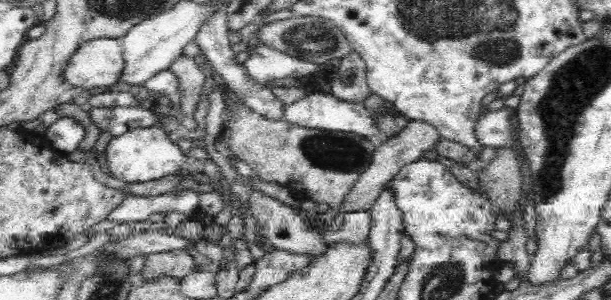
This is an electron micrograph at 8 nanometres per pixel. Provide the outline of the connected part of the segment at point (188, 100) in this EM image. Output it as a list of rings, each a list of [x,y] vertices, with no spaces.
[[[180,55],[169,67],[180,81],[180,97],[176,99],[176,105],[180,110],[180,123],[185,131],[196,131],[195,110],[199,95],[203,91],[205,74],[199,70],[198,64],[191,58]]]

